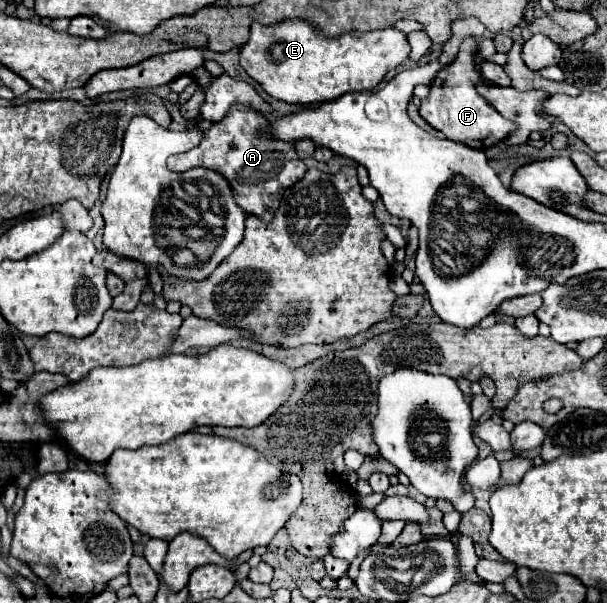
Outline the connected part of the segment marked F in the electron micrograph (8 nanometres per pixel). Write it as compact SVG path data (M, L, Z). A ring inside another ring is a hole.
M467 37L461 47L459 53L455 57L455 61L447 67L443 67L435 81L431 83L431 93L427 99L421 101L419 113L421 117L437 131L441 131L447 139L451 141L459 141L465 143L469 147L475 149L487 149L491 145L501 143L503 139L507 139L507 135L511 135L511 131L515 131L515 123L507 121L505 117L501 117L475 89L475 85L481 81L481 75L475 67L475 57L477 53L477 41L473 37ZM489 137L489 143L469 143L469 141L485 141Z

